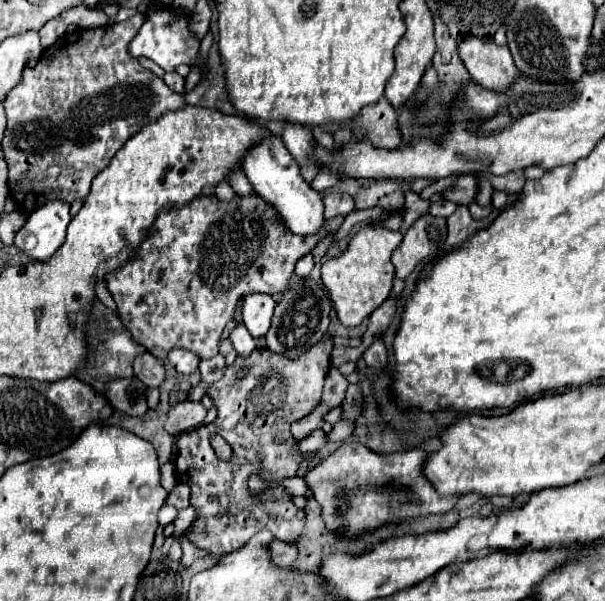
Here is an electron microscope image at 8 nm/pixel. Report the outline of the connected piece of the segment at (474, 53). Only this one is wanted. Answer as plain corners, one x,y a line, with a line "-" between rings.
467,39
459,43
459,55
471,77
495,93
505,93
519,77
509,47
499,47
493,41

